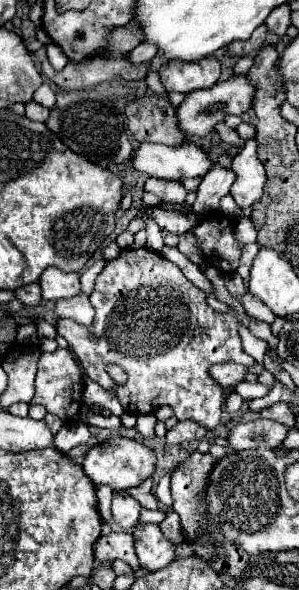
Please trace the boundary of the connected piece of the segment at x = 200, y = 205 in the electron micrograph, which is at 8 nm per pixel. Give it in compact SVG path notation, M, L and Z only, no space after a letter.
M216 163L210 169L210 173L204 175L192 211L216 211L220 199L230 193L232 183L234 183L234 173Z

